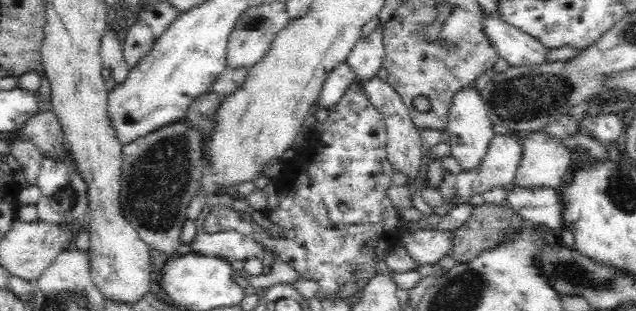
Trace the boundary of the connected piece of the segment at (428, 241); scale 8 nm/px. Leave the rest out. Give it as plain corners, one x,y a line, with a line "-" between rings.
428,227
401,235
399,245
418,266
439,261
452,246
452,232

